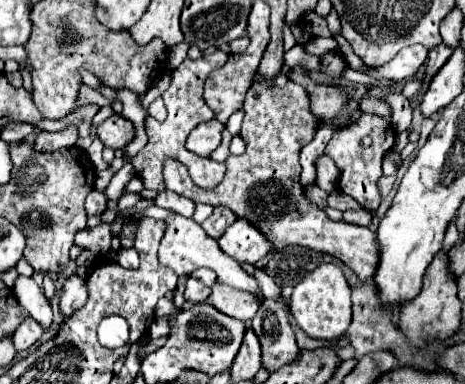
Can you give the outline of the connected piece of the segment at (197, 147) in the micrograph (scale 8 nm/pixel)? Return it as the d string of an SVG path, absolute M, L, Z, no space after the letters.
M210 119L206 123L200 123L186 141L186 147L202 157L208 157L218 145L220 145L220 133L222 133L224 125L218 123L216 119Z

